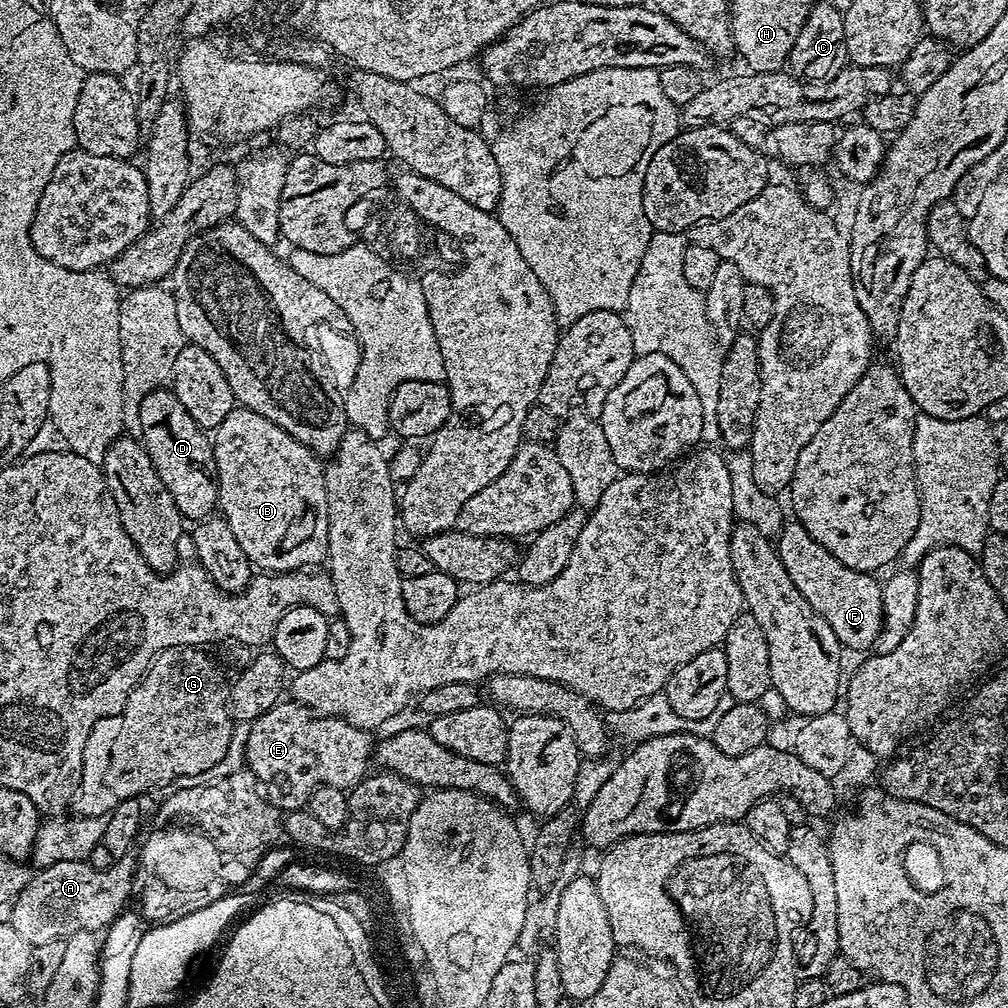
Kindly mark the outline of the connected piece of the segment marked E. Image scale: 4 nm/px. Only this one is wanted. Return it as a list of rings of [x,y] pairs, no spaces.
[[[281,702],[252,721],[246,762],[255,776],[270,786],[275,799],[281,805],[284,803],[286,809],[307,809],[312,796],[323,788],[352,790],[367,777],[364,775],[368,772],[368,763],[371,765],[374,760],[372,736],[369,729],[354,726],[338,716],[318,716],[295,702]]]

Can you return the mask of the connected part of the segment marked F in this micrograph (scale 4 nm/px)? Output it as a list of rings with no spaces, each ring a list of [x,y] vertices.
[[[798,522],[785,523],[778,537],[778,551],[786,574],[790,574],[790,582],[798,586],[798,594],[830,622],[830,630],[838,634],[845,649],[868,648],[871,644],[873,647],[879,641],[884,630],[884,590],[875,575],[842,566],[842,562],[838,562],[826,546],[810,538]]]

